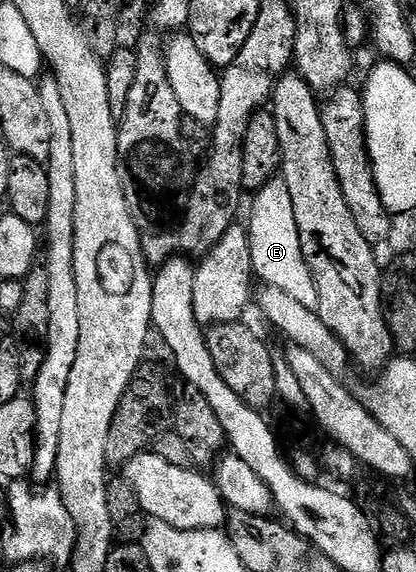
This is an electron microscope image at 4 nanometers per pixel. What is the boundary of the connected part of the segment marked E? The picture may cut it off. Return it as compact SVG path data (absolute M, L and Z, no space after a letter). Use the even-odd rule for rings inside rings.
M282 179L270 181L255 194L255 206L251 209L251 268L263 285L272 285L297 299L301 307L318 310L317 283L309 271L301 251L301 239L297 235L297 219L293 215L293 199L289 199L289 187Z

